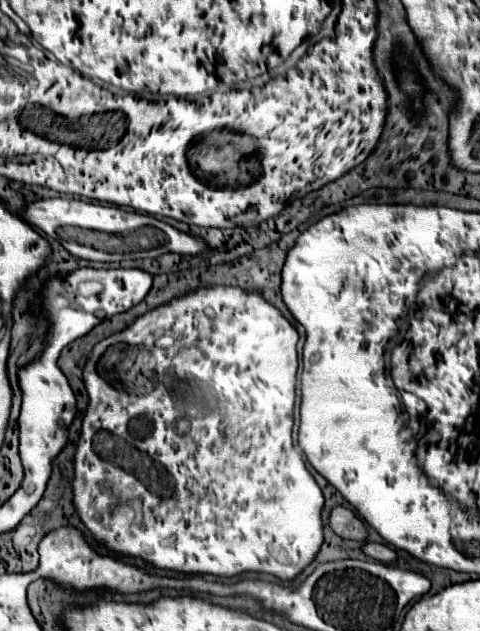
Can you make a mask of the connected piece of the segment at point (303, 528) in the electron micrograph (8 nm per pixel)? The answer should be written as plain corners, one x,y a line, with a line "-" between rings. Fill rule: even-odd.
232,286
202,288
182,298
174,298
172,302
140,316
130,328
98,342
92,350
90,360
84,366
84,384
90,394
90,402
82,424
84,434
80,436
74,456
74,504
82,522
88,524
92,536
116,554
136,556
150,566
158,566
178,574
212,574
228,578
240,572
262,572
274,574
280,580
292,580
296,574
300,574
314,560
324,542
320,518
324,496
312,474
306,470
304,460
294,452
292,446
292,410
298,368
296,344
296,328
272,304
268,304
258,292
248,292
-
152,450
164,450
164,454
172,452
174,462
166,464
166,460
154,458

